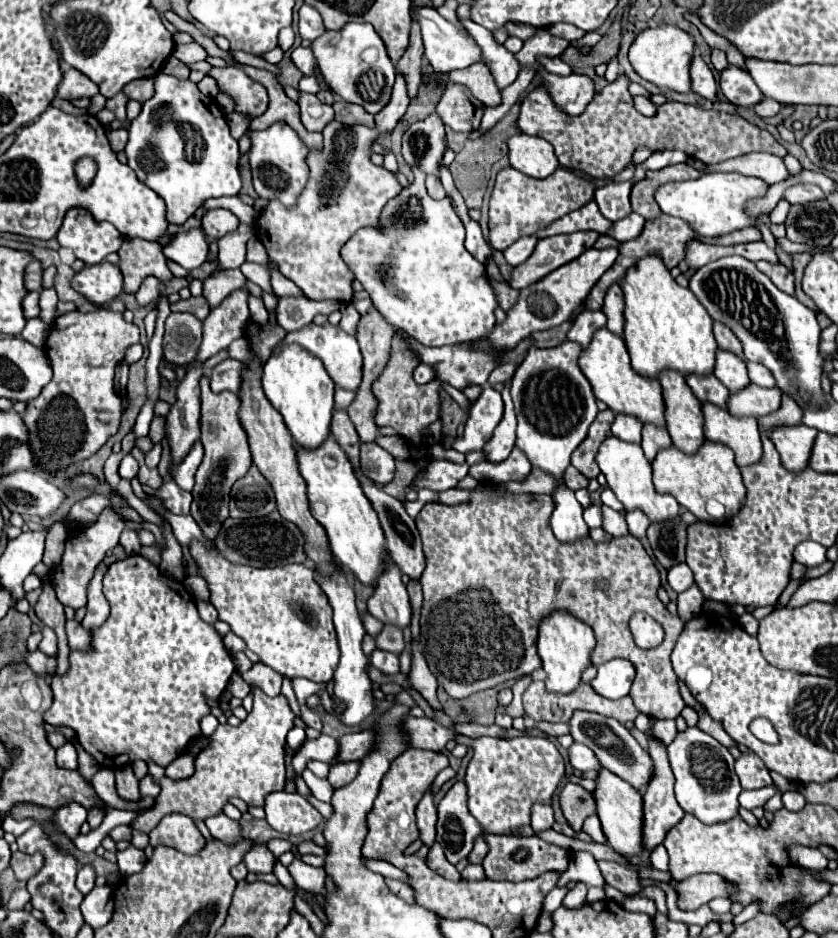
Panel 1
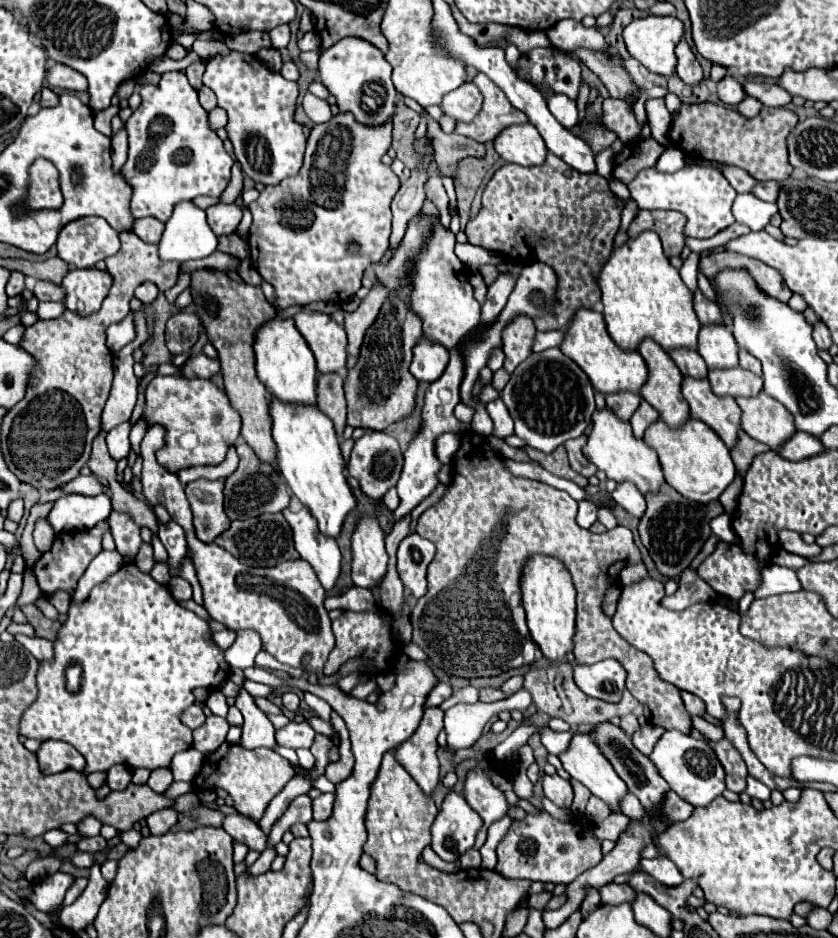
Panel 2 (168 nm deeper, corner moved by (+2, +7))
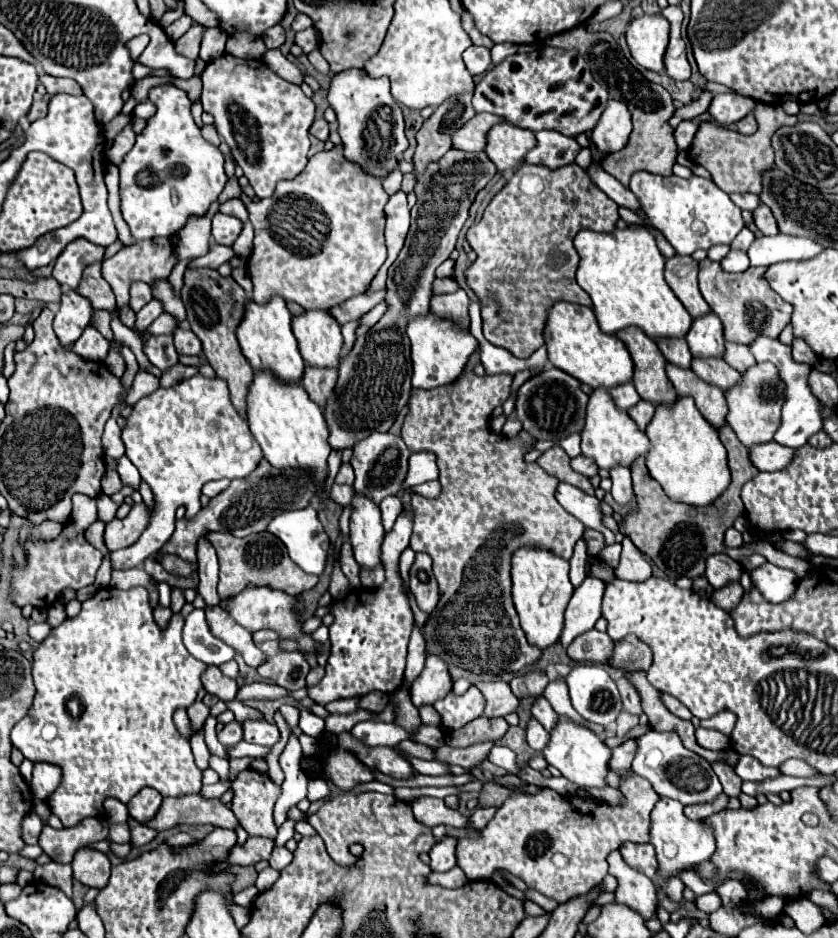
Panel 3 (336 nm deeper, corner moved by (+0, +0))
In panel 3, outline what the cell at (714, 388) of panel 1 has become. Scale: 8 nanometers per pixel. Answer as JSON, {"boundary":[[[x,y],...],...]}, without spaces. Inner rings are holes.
{"boundary":[[[662,338],[662,340],[656,340],[656,344],[668,362],[680,368],[690,368],[692,356],[688,352],[688,344],[684,338]]]}

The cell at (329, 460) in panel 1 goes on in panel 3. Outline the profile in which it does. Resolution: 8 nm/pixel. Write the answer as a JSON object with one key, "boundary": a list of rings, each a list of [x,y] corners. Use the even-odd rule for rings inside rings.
{"boundary":[[[254,370],[254,380],[248,386],[246,416],[250,432],[262,446],[264,458],[274,468],[306,468],[318,484],[324,484],[328,474],[328,428],[322,408],[314,404],[300,382],[278,380],[270,370]]]}

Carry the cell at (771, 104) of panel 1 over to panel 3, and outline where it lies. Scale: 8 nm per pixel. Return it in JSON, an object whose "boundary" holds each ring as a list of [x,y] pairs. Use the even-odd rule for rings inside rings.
{"boundary":[[[754,114],[744,116],[744,118],[736,124],[736,130],[742,132],[742,134],[754,134],[754,132],[756,132],[756,118],[754,118]]]}

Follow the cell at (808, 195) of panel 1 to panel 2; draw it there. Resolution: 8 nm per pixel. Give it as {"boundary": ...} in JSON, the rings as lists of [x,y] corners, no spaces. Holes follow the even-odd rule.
{"boundary":[[[766,181],[766,183],[758,183],[752,193],[764,201],[772,201],[776,203],[778,195],[780,195],[780,189],[782,189],[782,183],[780,181]]]}

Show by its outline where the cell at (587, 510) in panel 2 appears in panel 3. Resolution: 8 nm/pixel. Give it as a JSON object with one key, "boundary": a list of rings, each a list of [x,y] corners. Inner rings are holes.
{"boundary":[[[578,540],[576,548],[574,548],[574,556],[570,560],[570,580],[572,580],[572,586],[574,590],[584,582],[586,578],[586,560],[588,560],[588,554],[586,554],[586,544],[584,540]]]}

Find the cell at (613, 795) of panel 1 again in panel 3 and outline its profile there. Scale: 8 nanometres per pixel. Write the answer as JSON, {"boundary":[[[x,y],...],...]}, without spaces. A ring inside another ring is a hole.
{"boundary":[[[558,718],[556,726],[550,730],[550,740],[548,740],[546,748],[542,750],[542,756],[546,758],[546,762],[550,766],[558,768],[560,774],[574,784],[596,786],[596,788],[606,786],[604,776],[608,772],[610,748],[604,744],[604,740],[600,740],[590,728],[586,728],[582,724]]]}

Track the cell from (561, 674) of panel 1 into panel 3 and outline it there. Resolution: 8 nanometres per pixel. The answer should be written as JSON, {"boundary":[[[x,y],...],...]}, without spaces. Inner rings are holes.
{"boundary":[[[526,546],[512,554],[512,602],[520,616],[520,626],[528,636],[528,642],[546,648],[560,638],[564,626],[564,610],[572,598],[572,584],[568,578],[570,564],[552,550]]]}

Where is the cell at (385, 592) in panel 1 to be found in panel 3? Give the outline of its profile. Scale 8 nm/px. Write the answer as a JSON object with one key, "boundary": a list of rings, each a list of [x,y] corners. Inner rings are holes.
{"boundary":[[[354,492],[350,508],[350,542],[354,546],[354,556],[364,570],[372,570],[380,566],[378,552],[384,540],[380,508],[376,502],[366,500],[366,496],[358,492]]]}

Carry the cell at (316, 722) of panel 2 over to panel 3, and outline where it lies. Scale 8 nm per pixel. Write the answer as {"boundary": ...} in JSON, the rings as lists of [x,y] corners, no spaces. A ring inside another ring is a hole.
{"boundary":[[[418,798],[412,802],[412,812],[414,812],[414,818],[428,826],[428,828],[434,828],[434,826],[452,826],[452,828],[464,828],[468,818],[462,816],[458,810],[450,810],[446,808],[444,800],[438,800],[438,798]]]}

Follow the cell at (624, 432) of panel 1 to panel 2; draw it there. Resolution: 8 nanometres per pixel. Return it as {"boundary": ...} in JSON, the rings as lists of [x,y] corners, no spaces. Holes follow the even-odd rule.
{"boundary":[[[620,393],[620,397],[606,397],[606,407],[622,421],[630,421],[634,411],[640,405],[640,397],[632,397],[632,393]]]}

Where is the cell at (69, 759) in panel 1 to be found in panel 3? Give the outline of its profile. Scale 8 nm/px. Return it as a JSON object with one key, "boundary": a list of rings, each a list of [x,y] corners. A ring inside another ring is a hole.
{"boundary":[[[34,764],[32,782],[30,782],[34,798],[46,800],[58,784],[60,784],[60,772],[58,768],[54,768],[54,764]]]}

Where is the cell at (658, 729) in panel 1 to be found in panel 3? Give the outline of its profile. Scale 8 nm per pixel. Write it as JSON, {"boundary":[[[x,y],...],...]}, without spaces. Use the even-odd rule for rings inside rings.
{"boundary":[[[629,739],[622,746],[612,748],[610,770],[620,776],[618,790],[622,794],[618,804],[560,796],[550,788],[542,788],[532,796],[510,796],[482,828],[478,838],[458,840],[458,866],[469,880],[490,880],[492,872],[502,868],[558,902],[586,894],[608,874],[606,856],[612,850],[618,850],[626,840],[636,844],[650,842],[650,812],[660,796],[646,778],[636,776],[628,766],[636,748],[637,739]]]}

